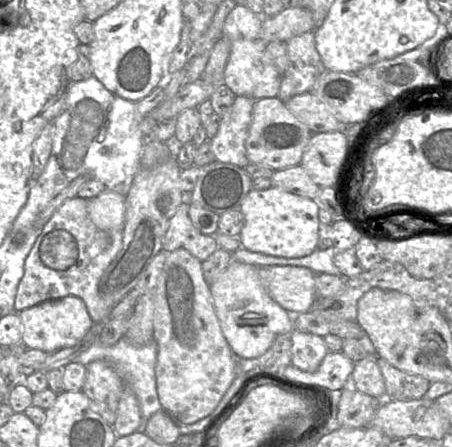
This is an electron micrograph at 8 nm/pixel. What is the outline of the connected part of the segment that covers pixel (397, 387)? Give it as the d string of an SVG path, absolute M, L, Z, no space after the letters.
M379 357L377 363L385 383L384 400L414 400L425 396L431 384L428 379L401 371Z

